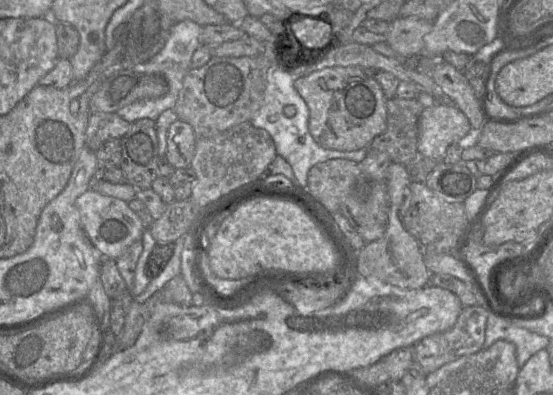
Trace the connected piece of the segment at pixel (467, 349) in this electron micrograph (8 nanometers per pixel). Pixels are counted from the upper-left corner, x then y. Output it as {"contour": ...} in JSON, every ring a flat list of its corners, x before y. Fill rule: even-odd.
{"contour":[[484,305,463,307,452,328,427,336,413,346,414,360,421,365,426,375,462,356,474,354,482,350,489,311]]}

